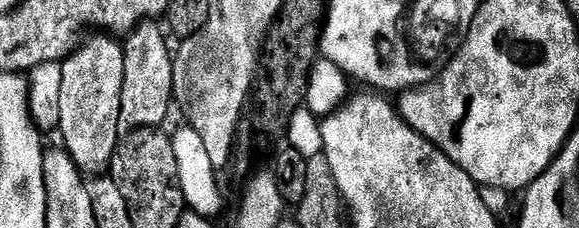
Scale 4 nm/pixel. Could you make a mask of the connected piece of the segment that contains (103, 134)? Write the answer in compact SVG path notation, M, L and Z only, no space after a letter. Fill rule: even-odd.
M93 34L78 47L72 56L65 57L61 64L63 82L59 82L59 133L65 141L63 147L76 162L82 173L101 174L108 169L117 145L123 136L121 127L121 99L123 98L123 66L125 49L112 35Z

